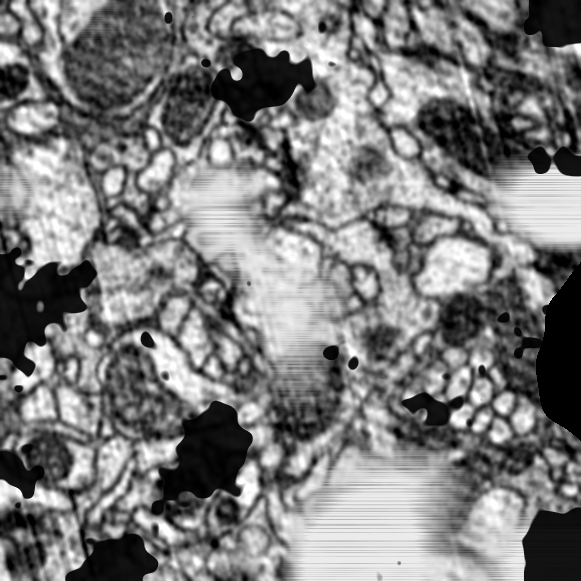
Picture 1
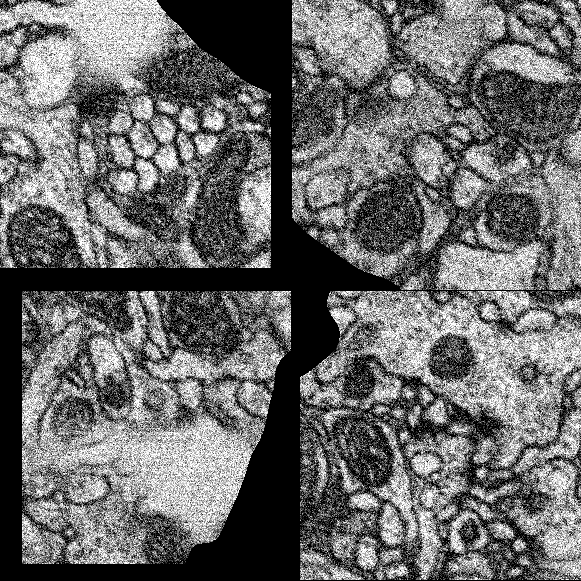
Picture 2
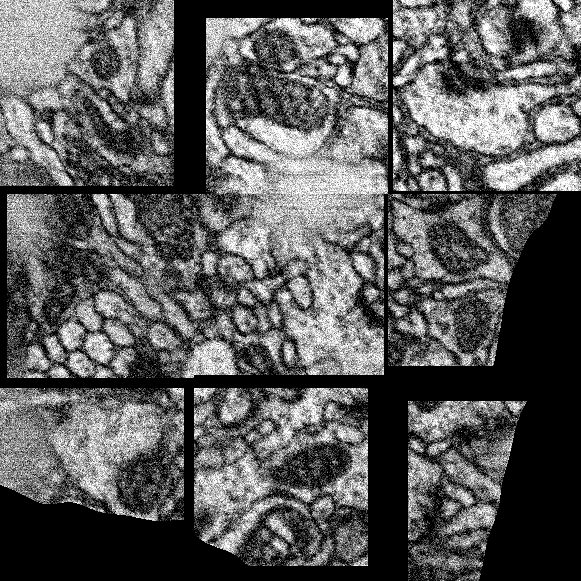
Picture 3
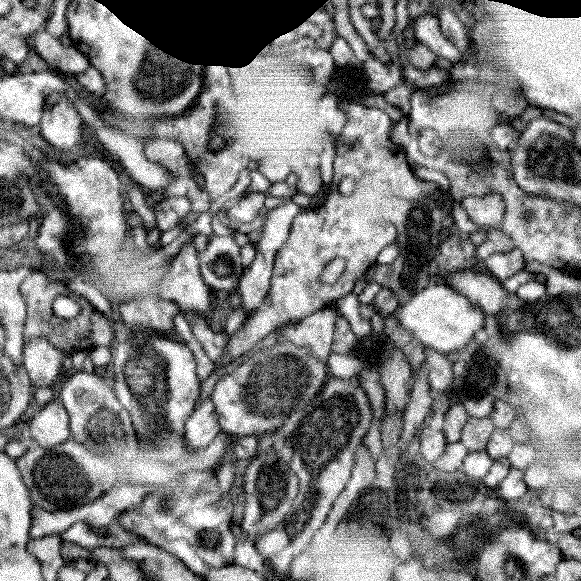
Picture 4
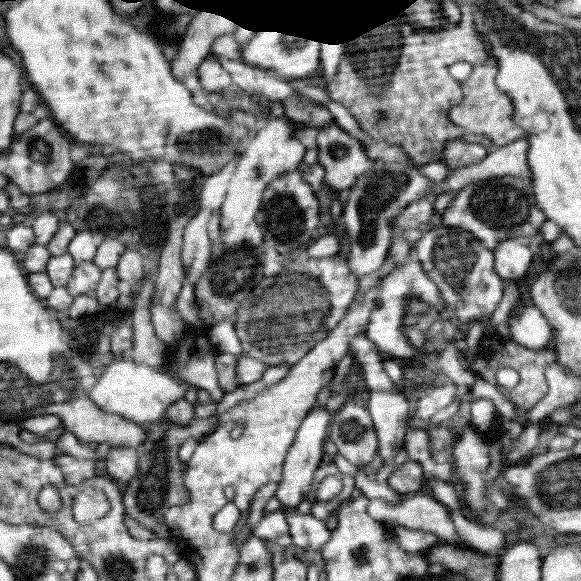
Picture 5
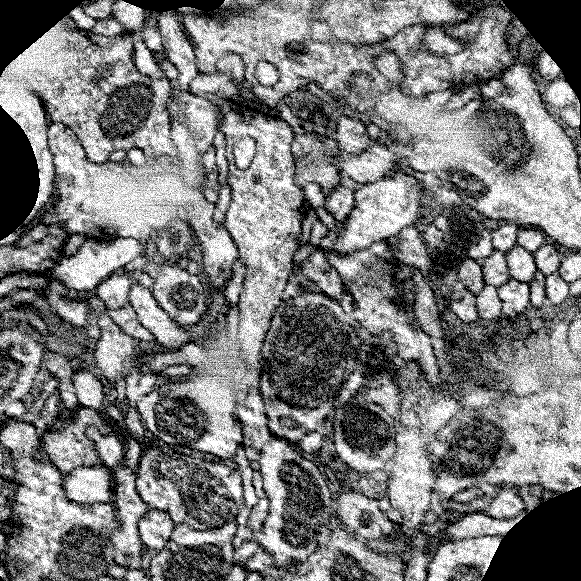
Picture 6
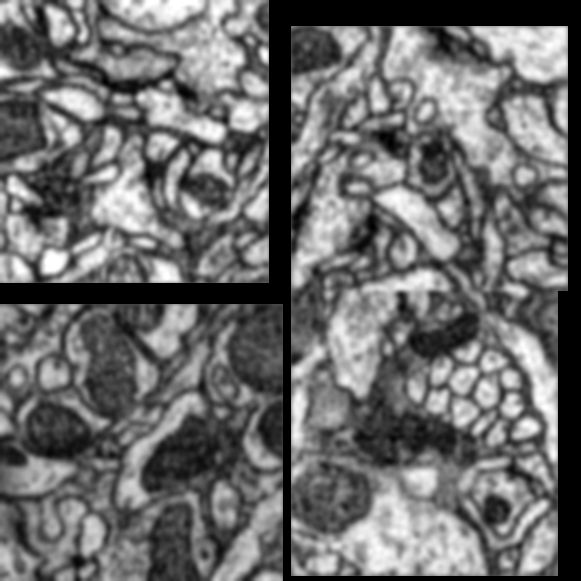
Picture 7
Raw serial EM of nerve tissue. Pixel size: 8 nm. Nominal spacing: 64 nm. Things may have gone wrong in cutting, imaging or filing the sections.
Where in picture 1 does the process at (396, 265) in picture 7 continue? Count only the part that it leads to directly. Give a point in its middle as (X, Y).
(341, 276)

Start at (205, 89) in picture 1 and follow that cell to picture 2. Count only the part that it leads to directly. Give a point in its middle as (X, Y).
(370, 457)

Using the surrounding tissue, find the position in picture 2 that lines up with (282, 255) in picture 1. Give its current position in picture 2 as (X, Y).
(538, 488)

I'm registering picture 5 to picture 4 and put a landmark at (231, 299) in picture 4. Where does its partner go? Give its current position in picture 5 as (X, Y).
(338, 396)

